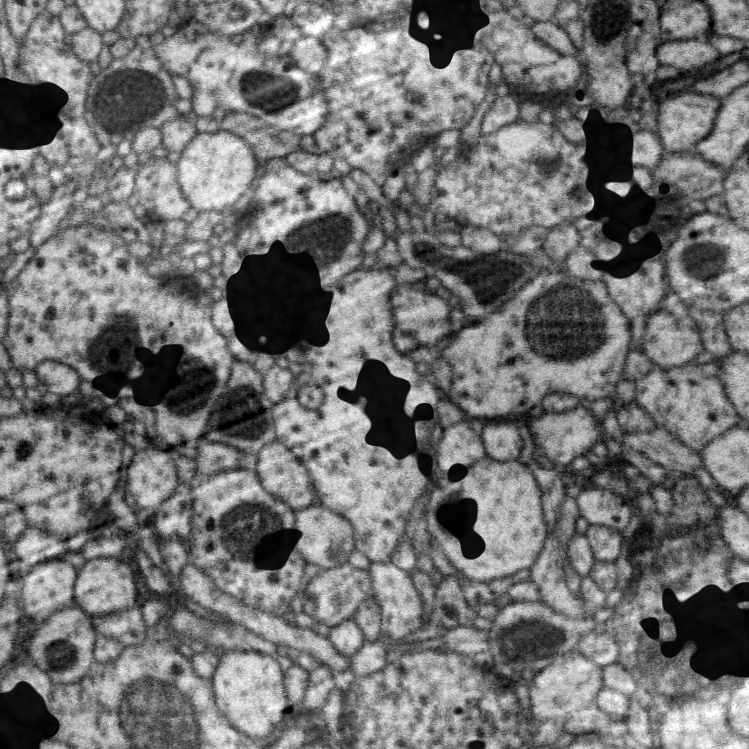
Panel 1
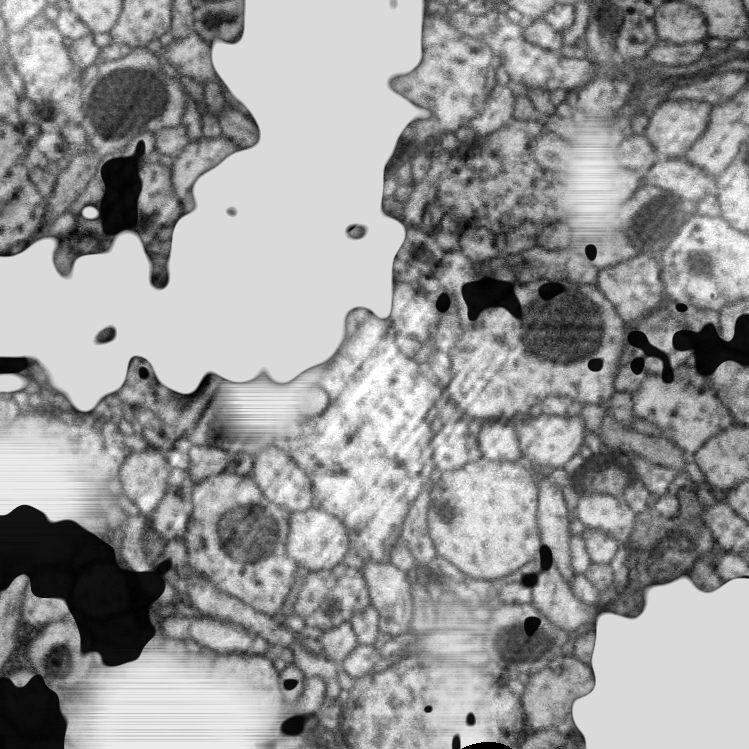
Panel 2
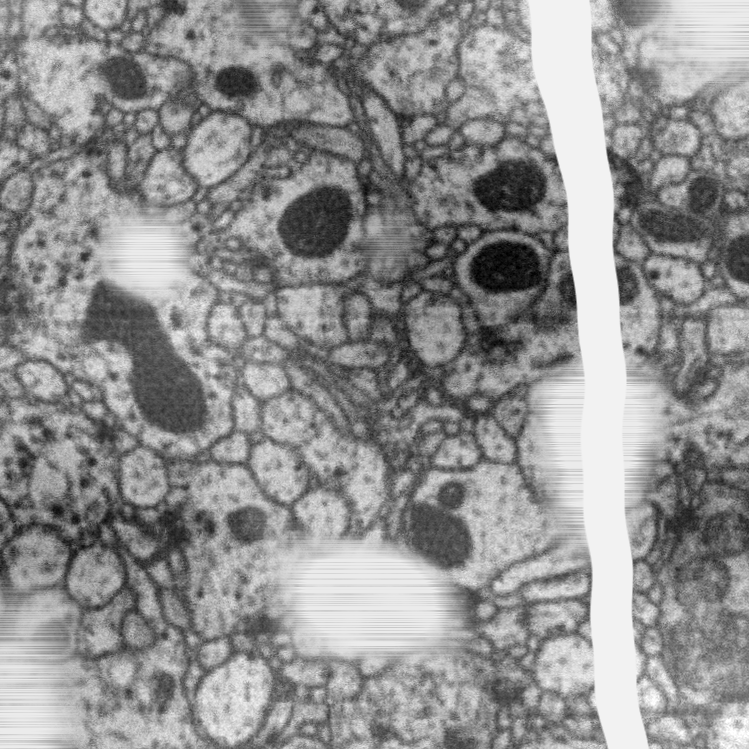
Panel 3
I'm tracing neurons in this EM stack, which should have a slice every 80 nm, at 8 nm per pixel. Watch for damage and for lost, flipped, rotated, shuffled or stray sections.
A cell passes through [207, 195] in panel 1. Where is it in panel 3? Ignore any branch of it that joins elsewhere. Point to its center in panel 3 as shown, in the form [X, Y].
[216, 148]

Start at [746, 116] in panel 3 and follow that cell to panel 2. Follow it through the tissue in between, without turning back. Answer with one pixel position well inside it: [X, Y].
[671, 129]

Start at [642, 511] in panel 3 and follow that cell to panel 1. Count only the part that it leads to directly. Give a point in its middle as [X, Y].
[605, 545]

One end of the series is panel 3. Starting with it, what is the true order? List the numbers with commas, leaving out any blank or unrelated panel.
3, 1, 2

